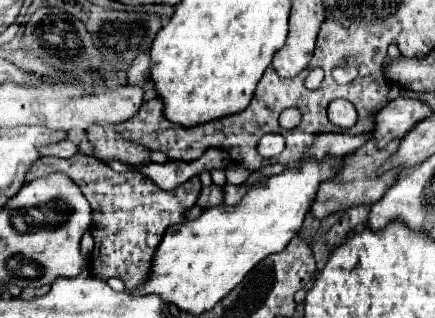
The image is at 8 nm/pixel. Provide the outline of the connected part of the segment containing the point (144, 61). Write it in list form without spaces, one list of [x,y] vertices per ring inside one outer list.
[[[141,52],[127,70],[127,82],[143,86],[149,80],[149,76],[151,76],[151,56],[149,52]]]

